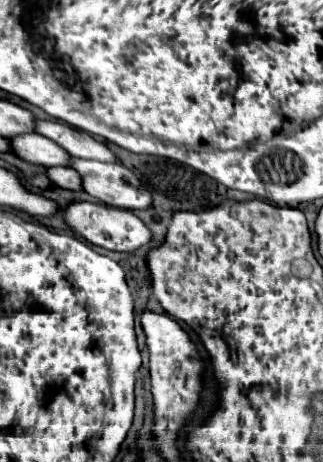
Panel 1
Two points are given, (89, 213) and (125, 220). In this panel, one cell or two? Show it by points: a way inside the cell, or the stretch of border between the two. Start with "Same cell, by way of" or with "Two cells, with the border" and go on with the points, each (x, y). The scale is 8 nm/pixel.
Same cell, by way of (88, 209)

